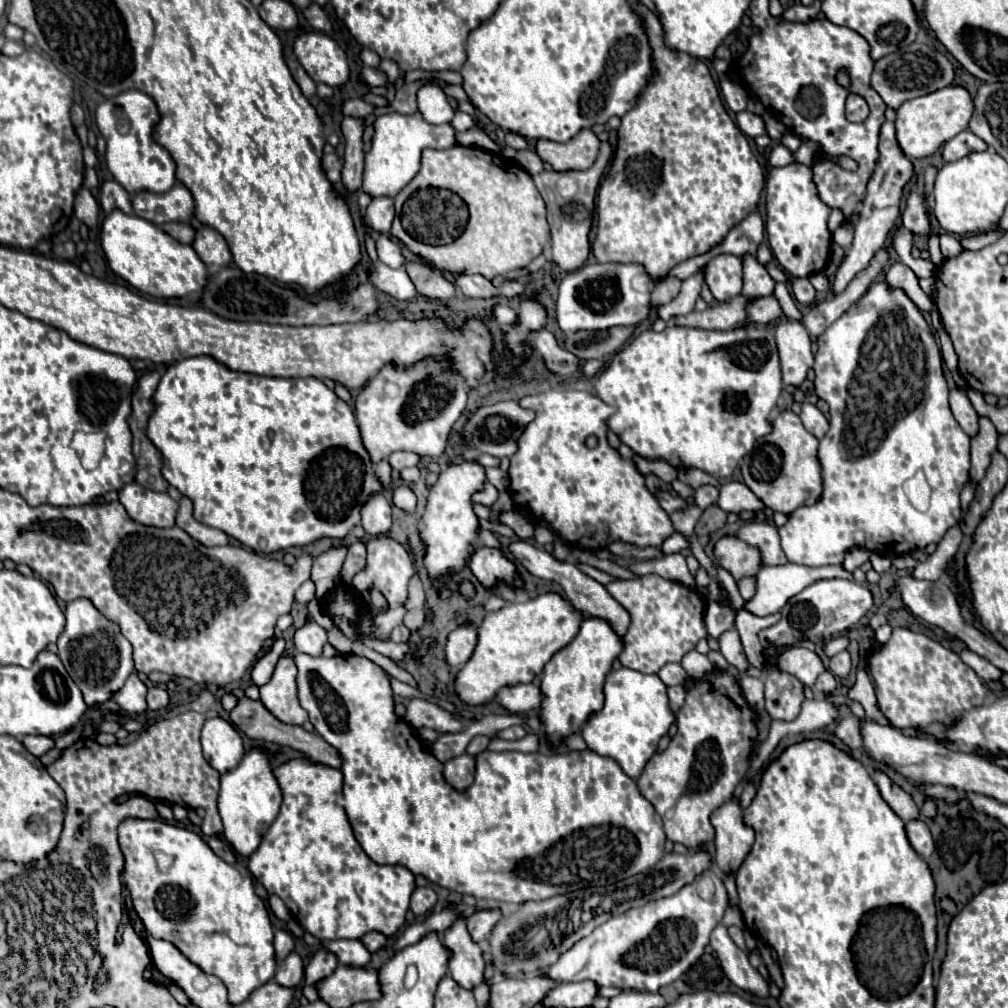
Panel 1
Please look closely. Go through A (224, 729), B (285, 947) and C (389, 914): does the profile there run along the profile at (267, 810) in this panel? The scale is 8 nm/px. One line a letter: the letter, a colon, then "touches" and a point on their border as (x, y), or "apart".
A: touches (233, 766)
B: apart
C: touches (278, 811)

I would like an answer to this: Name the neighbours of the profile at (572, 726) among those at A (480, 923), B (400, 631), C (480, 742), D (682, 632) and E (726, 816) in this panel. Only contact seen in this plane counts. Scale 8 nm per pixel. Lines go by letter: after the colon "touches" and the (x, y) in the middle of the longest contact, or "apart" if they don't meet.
A: apart
B: apart
C: apart
D: touches (621, 648)
E: apart

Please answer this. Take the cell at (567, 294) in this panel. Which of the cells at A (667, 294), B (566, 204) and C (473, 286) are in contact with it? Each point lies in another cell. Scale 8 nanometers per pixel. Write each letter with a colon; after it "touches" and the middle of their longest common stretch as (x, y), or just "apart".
A: touches (651, 292)
B: touches (576, 269)
C: apart

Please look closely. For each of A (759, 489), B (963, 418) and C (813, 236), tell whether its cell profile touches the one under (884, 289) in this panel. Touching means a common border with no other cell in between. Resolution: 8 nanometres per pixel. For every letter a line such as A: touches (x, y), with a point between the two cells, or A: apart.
A: touches (821, 482)
B: touches (955, 418)
C: apart

